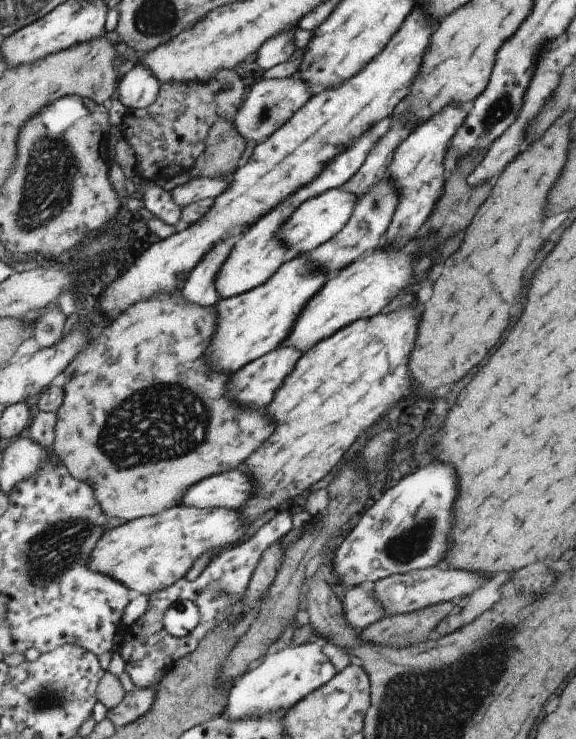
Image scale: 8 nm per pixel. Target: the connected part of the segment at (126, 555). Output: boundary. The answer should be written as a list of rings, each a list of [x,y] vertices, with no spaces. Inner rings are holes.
[[[177,505],[169,510],[141,517],[109,529],[96,544],[88,567],[121,581],[134,594],[157,594],[185,579],[203,555],[233,547],[245,536],[248,518],[236,509],[198,509]]]

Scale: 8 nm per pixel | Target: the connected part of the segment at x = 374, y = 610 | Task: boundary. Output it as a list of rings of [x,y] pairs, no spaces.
[[[363,585],[349,589],[349,594],[345,596],[345,616],[346,621],[361,632],[387,614],[384,606],[374,597],[372,585]]]

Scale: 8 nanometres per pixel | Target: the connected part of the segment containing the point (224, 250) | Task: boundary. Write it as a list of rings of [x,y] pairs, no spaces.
[[[239,238],[223,241],[197,265],[197,268],[185,280],[181,291],[189,303],[200,305],[204,309],[215,307],[220,300],[216,289],[216,278],[224,262],[233,253]]]

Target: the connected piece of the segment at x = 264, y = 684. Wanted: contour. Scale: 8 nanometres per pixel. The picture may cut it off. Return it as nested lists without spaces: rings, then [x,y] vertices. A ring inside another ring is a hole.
[[[321,644],[291,645],[285,652],[266,655],[256,668],[248,670],[234,682],[223,716],[227,720],[238,721],[287,711],[327,684],[336,674],[337,670],[331,664],[331,660],[323,654]]]

